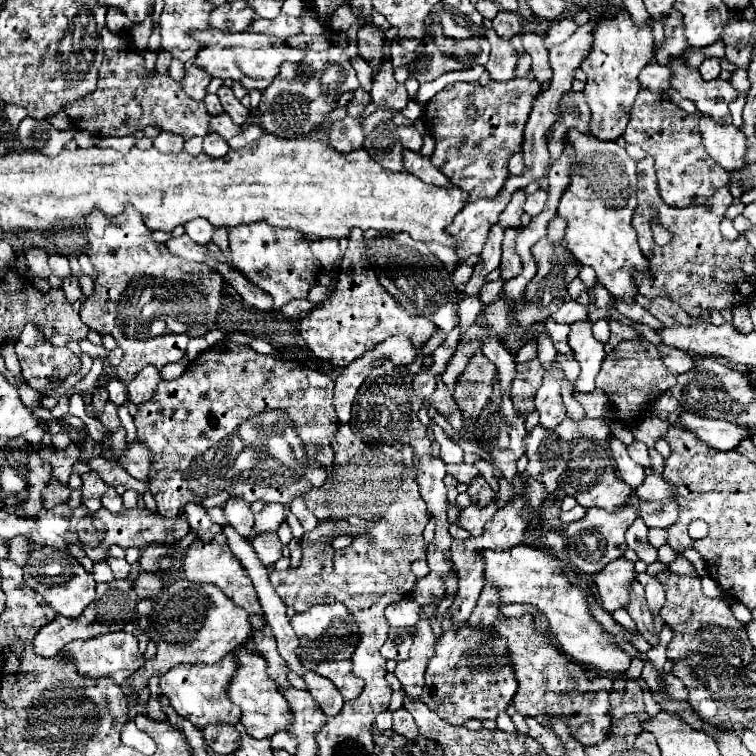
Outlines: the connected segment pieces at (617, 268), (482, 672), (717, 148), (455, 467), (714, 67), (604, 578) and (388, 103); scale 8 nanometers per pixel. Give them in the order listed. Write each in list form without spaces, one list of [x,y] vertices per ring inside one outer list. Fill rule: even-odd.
[[[576,128],[568,130],[564,142],[572,146],[576,156],[570,186],[564,190],[558,204],[558,216],[568,222],[566,246],[580,264],[594,268],[598,282],[614,298],[632,302],[638,290],[630,268],[636,266],[638,270],[648,270],[632,226],[632,214],[636,208],[636,162],[622,152],[622,146],[616,142],[602,142]]]
[[[448,614],[442,620],[442,628],[444,628],[444,638],[436,642],[436,654],[428,662],[424,676],[426,684],[420,700],[442,720],[454,726],[464,726],[472,718],[494,720],[500,712],[508,708],[518,688],[512,672],[512,662],[508,658],[506,642],[498,638],[496,632],[492,632],[494,628],[480,630],[468,624],[454,628]]]
[[[700,114],[698,116],[698,130],[702,136],[702,142],[706,146],[706,152],[728,172],[740,170],[744,166],[744,154],[746,154],[746,140],[744,134],[728,124],[720,126],[714,122],[714,118]]]
[[[466,462],[446,464],[446,470],[448,470],[448,474],[452,474],[454,478],[458,478],[458,482],[464,482],[464,484],[470,484],[472,478],[478,476],[478,470],[476,470],[472,464],[466,464]]]
[[[706,58],[702,64],[700,64],[700,76],[704,80],[712,80],[720,74],[720,60],[718,58]]]
[[[618,558],[618,562],[610,562],[610,566],[594,574],[598,596],[606,612],[614,612],[622,608],[622,602],[628,602],[628,588],[634,576],[634,564],[626,558]]]
[[[382,64],[378,74],[374,76],[374,86],[370,90],[372,102],[376,108],[388,108],[392,112],[400,112],[408,102],[408,92],[404,84],[398,84],[392,76],[392,64]]]

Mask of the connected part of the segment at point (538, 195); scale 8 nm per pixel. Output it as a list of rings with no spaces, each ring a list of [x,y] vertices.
[[[538,190],[538,192],[534,192],[534,194],[528,194],[526,204],[524,204],[524,210],[526,210],[530,216],[536,216],[536,214],[542,212],[544,204],[546,204],[546,192],[544,192],[544,190]]]

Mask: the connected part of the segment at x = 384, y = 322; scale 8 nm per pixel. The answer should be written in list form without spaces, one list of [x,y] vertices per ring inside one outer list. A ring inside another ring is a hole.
[[[352,230],[348,236],[348,250],[342,256],[336,286],[330,290],[328,300],[316,304],[300,322],[300,334],[316,358],[340,368],[348,366],[352,360],[360,358],[366,350],[374,348],[388,336],[406,334],[416,346],[422,346],[436,330],[424,316],[412,316],[406,312],[402,304],[378,284],[370,262],[359,255],[362,250],[362,230]]]

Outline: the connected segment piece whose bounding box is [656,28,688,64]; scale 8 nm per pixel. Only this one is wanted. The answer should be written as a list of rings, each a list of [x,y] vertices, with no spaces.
[[[676,28],[672,32],[670,38],[666,38],[658,48],[656,48],[656,60],[658,64],[666,64],[668,58],[676,56],[676,54],[684,54],[686,52],[686,38],[684,38],[684,28]]]

